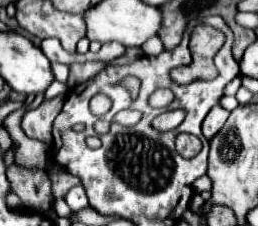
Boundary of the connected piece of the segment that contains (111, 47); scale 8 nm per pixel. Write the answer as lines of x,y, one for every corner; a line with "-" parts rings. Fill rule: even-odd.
117,41
103,43
103,47
99,49
99,53
91,53
91,59
87,59
87,61
95,61
95,59
99,59
99,61
113,61
113,59
117,59
123,51
125,51
125,47
123,47
121,43
117,43

